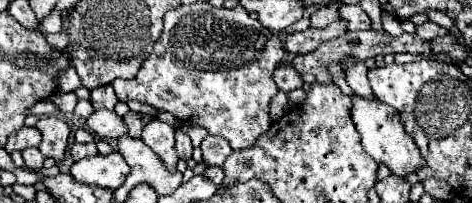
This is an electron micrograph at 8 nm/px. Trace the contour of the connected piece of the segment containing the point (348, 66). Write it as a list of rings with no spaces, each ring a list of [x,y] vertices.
[[[345,59],[345,75],[347,75],[347,83],[349,87],[361,95],[361,97],[373,97],[369,79],[367,79],[367,65],[365,63],[357,63],[357,59]]]

